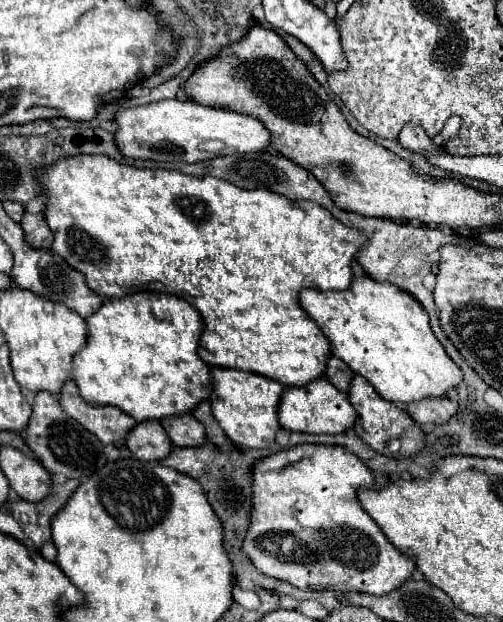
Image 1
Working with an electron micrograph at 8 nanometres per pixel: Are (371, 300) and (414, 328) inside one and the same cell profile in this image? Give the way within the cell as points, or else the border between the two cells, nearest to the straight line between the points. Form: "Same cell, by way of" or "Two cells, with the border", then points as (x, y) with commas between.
Same cell, by way of (412, 330)

